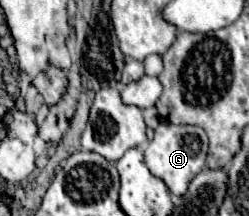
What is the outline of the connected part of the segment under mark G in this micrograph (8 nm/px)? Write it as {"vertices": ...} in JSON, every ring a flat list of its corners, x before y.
{"vertices":[[161,123,155,129,153,139,145,147,145,163,149,171,159,177,173,195,183,195,187,191,187,181,205,167,207,157,207,133,195,125,173,125]]}

